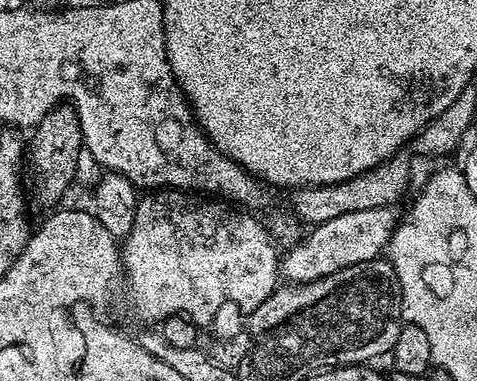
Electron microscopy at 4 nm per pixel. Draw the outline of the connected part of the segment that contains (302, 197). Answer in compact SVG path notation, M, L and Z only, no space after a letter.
M407 152L395 153L390 159L383 161L377 169L366 171L349 181L337 185L317 185L301 187L291 194L295 216L301 222L315 227L324 221L334 219L338 215L346 215L350 211L370 211L370 207L395 206L396 200L408 189L412 181L413 158Z

